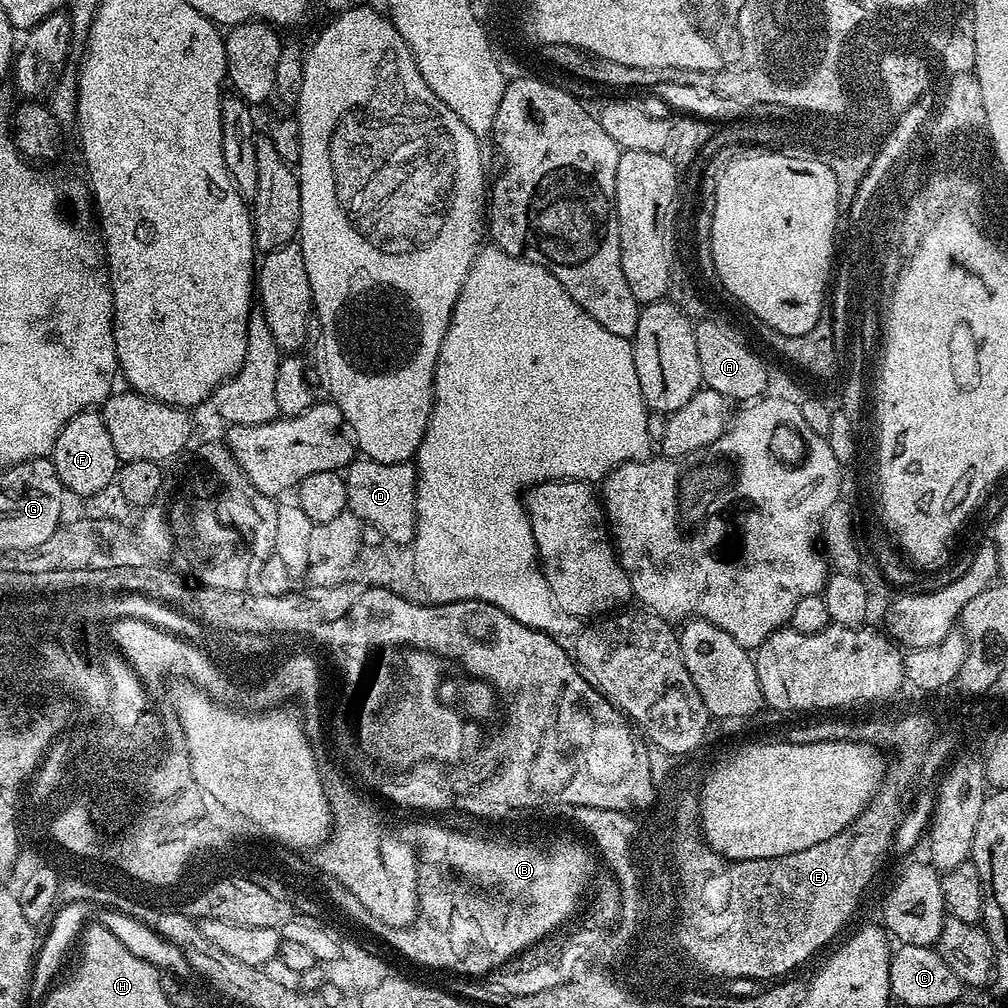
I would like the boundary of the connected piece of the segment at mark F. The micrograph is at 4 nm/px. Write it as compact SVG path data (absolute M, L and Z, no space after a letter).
M99 411L80 412L58 434L50 453L52 465L58 470L58 478L65 489L73 491L82 497L102 490L102 486L113 483L116 479L116 469L121 460L114 454L114 442L110 442L110 434L106 431L104 419Z

